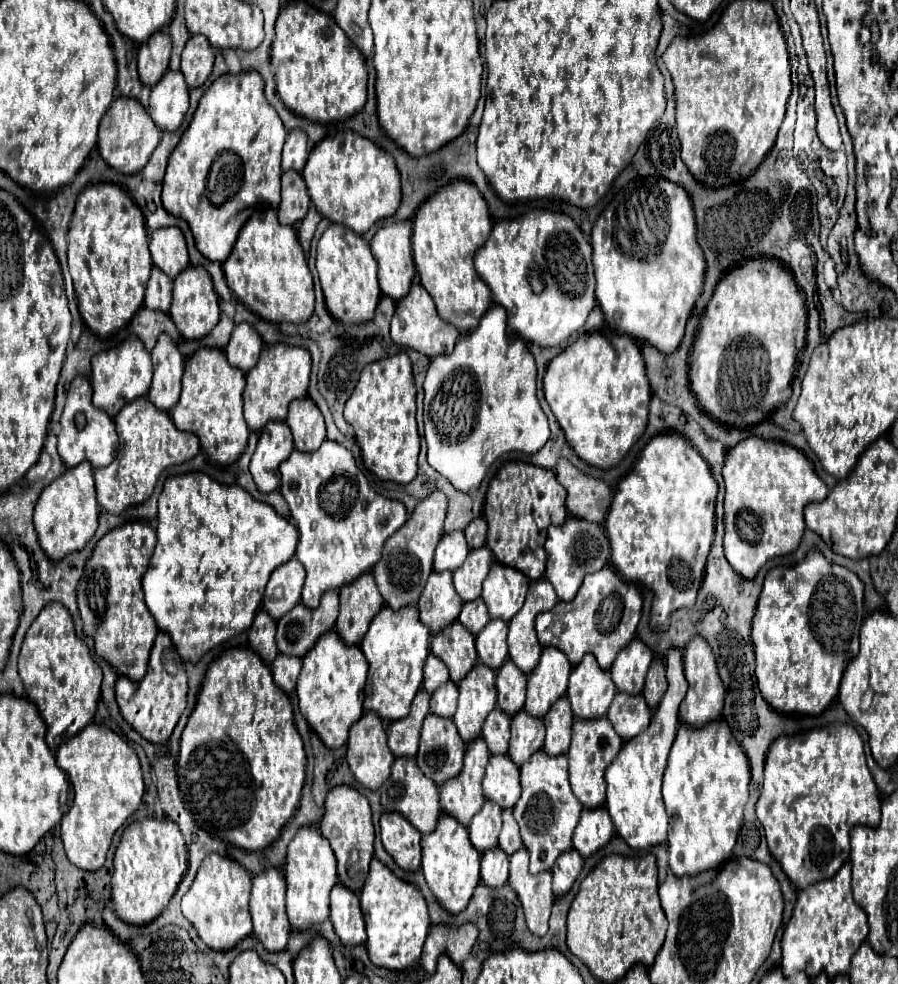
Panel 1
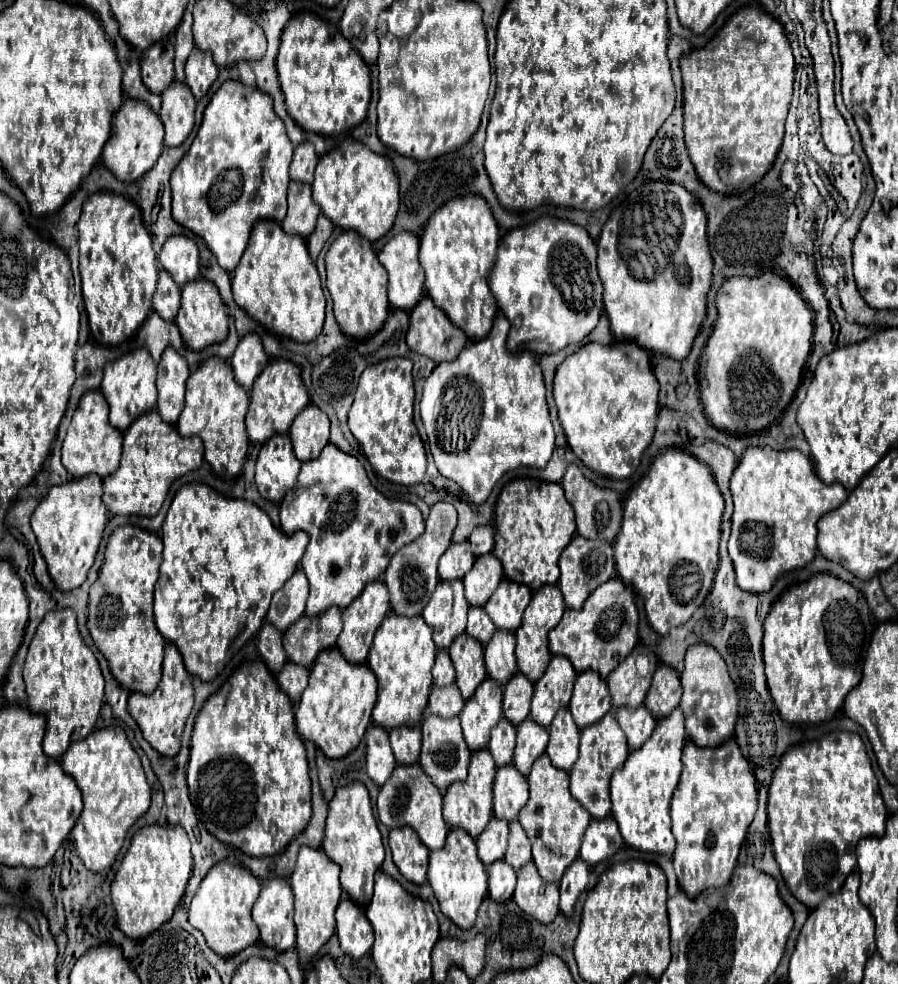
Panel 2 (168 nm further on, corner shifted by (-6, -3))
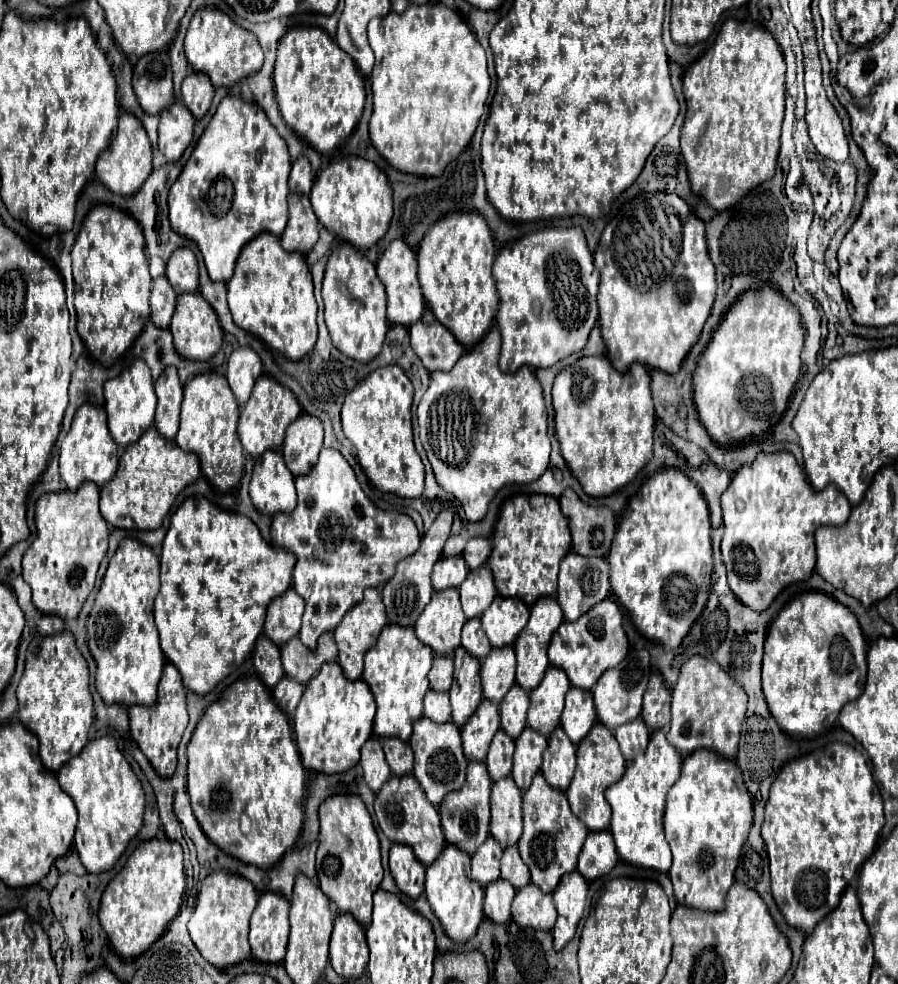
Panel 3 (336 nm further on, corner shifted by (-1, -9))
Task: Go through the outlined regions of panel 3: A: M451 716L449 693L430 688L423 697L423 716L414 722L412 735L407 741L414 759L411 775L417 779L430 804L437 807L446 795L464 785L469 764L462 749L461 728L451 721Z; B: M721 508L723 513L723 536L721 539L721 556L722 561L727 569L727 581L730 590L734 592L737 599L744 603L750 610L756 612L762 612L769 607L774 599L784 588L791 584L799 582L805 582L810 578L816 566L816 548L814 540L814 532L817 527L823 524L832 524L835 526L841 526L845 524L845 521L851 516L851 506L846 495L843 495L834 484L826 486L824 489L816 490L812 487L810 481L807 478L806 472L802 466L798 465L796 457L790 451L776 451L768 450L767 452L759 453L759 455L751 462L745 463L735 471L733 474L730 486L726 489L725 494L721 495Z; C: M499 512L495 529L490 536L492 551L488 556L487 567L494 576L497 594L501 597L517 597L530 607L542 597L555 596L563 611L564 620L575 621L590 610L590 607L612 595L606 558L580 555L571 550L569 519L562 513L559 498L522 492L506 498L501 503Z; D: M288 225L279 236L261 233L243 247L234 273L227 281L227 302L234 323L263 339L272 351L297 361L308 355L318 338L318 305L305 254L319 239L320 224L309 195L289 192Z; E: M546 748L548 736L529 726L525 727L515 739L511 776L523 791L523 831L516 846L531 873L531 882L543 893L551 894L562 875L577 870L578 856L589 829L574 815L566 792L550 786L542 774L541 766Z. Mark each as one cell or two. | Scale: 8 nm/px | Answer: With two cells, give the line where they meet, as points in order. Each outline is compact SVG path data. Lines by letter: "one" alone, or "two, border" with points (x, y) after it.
A: two, border (422, 716), (438, 723), (450, 720)
B: one
C: two, border (570, 549), (558, 565), (555, 595)
D: two, border (279, 237), (280, 244), (284, 248), (304, 254)
E: two, border (540, 770), (532, 777), (525, 791)

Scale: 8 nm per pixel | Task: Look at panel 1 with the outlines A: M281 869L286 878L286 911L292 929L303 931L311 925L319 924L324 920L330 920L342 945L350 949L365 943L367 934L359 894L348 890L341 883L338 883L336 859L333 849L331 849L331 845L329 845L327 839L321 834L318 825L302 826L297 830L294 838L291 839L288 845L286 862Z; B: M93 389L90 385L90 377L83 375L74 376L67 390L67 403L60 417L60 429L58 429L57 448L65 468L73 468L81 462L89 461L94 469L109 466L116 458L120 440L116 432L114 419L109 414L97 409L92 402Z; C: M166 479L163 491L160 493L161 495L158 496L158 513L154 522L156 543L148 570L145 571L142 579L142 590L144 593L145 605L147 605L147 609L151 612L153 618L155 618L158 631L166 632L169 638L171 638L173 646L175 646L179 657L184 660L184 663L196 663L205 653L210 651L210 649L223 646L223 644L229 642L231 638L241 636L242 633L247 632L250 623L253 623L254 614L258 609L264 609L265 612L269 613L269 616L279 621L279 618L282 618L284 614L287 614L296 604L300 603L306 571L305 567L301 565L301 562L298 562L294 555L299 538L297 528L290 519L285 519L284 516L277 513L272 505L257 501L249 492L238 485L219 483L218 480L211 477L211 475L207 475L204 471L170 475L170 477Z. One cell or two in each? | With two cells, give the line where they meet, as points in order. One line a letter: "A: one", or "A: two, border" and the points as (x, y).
A: two, border (337, 882), (329, 892), (328, 919)
B: one
C: two, border (293, 554), (268, 576), (260, 603), (261, 607)

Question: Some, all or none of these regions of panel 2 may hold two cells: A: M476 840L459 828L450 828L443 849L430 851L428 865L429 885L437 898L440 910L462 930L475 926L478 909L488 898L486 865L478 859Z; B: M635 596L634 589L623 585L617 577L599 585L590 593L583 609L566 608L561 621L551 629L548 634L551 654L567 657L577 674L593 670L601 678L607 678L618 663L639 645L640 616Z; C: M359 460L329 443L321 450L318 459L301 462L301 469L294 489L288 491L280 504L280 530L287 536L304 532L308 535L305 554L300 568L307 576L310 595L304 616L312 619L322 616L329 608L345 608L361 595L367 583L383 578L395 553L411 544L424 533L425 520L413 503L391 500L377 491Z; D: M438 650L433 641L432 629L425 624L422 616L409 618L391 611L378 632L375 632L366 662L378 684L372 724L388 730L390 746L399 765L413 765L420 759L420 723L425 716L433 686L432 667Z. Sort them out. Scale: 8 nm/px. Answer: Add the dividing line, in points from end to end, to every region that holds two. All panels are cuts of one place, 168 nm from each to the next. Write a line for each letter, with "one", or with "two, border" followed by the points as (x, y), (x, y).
A: one
B: one
C: one
D: two, border (419, 725), (403, 724), (388, 730)

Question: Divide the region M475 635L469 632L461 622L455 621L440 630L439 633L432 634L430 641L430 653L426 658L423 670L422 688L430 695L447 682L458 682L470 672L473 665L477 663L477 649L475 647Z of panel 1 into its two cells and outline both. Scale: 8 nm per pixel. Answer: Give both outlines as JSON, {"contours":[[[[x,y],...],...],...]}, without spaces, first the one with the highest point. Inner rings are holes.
{"contours":[[[[459,621],[432,634],[430,653],[447,665],[450,681],[456,685],[478,661],[475,638]]],[[[429,653],[429,657],[426,658],[424,665],[422,688],[430,695],[439,686],[445,685],[447,682],[450,682],[447,665],[437,658],[437,656]]]]}

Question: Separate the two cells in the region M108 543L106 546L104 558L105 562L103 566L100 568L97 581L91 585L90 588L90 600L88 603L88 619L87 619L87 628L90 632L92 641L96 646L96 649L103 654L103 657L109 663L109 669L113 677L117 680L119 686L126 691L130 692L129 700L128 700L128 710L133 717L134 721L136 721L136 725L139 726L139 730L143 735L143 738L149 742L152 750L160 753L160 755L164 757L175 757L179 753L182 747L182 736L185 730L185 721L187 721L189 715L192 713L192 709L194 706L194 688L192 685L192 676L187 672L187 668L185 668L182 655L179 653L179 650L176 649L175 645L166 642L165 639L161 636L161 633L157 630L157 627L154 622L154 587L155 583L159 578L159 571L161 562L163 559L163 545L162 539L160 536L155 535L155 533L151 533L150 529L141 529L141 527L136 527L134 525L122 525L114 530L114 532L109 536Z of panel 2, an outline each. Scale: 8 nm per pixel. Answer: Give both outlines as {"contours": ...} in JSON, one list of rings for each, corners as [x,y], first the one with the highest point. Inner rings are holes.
{"contours":[[[[122,525],[114,530],[114,532],[109,536],[108,543],[106,546],[104,558],[105,562],[103,566],[100,568],[97,581],[91,585],[90,588],[90,600],[88,603],[88,619],[87,619],[87,628],[90,632],[92,641],[96,646],[96,649],[103,654],[103,657],[109,663],[109,669],[113,677],[117,680],[119,686],[130,693],[139,692],[139,693],[153,693],[156,687],[159,685],[162,679],[162,663],[164,660],[164,648],[166,647],[166,641],[161,636],[161,633],[157,630],[157,627],[154,622],[154,587],[155,583],[158,581],[159,578],[159,571],[161,562],[163,559],[163,545],[162,539],[160,536],[155,535],[155,533],[151,533],[150,529],[141,529],[141,527],[136,527],[134,525]]],[[[166,642],[162,663],[162,679],[153,693],[130,693],[128,710],[139,726],[143,738],[149,742],[152,750],[164,757],[175,757],[182,747],[182,736],[185,721],[192,713],[194,706],[194,688],[192,676],[185,668],[182,655],[175,645]]]]}

